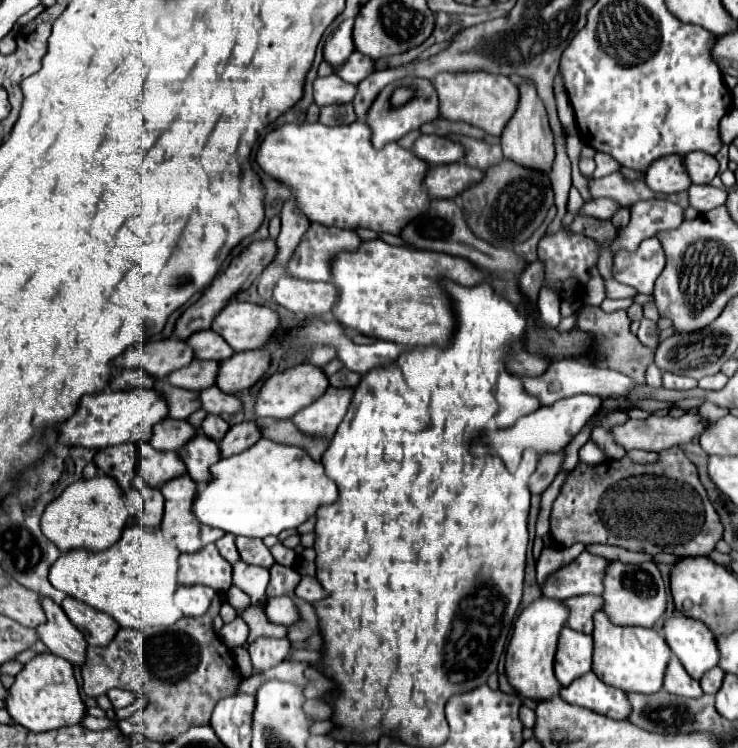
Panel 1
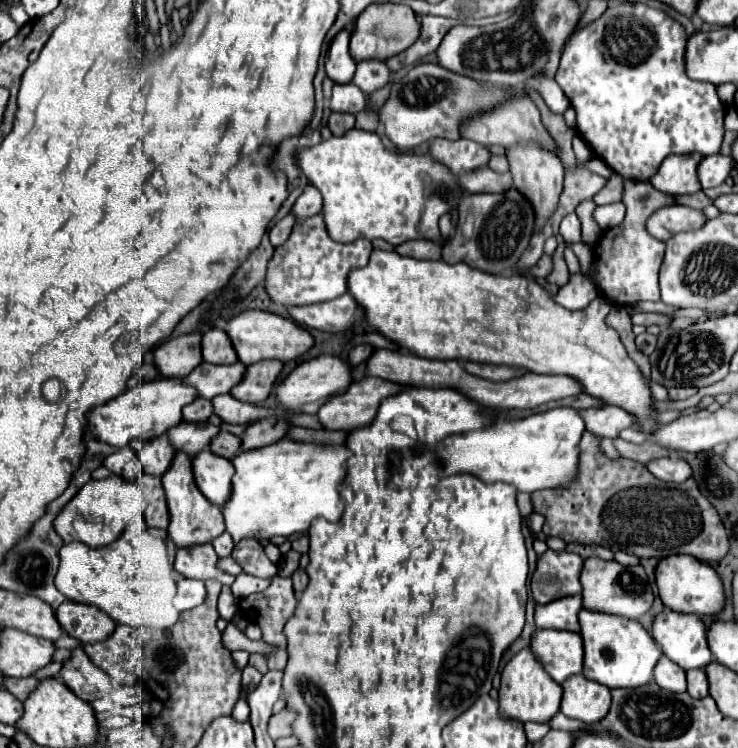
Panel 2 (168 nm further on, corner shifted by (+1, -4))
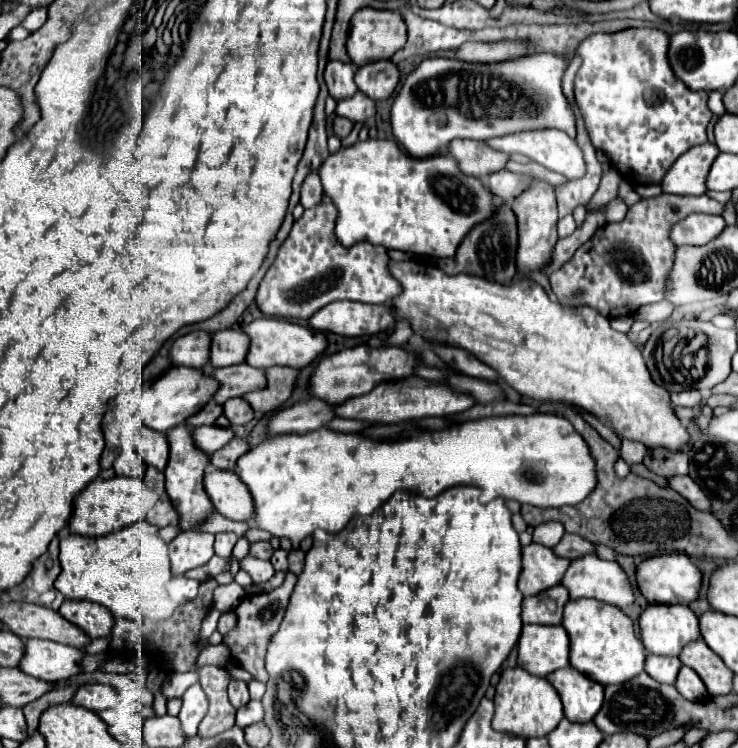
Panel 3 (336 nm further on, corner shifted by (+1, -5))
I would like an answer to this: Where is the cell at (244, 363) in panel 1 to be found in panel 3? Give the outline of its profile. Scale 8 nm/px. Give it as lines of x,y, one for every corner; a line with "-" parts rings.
274,366
266,370
268,376
268,388
250,392
248,396
242,396
248,400
248,404
254,408
254,412
270,414
276,408
280,408
292,394
298,378
298,370
286,368
286,366

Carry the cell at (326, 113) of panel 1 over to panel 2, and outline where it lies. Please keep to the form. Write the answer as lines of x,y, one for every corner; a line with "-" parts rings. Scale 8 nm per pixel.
332,113
328,117
328,129
332,131
332,135
344,135
354,127
354,121
356,119
352,113

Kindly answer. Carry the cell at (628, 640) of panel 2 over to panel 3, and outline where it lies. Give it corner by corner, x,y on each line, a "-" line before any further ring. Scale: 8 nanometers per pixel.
596,599
570,600
564,608
562,626
570,636
570,666
598,684
620,684
644,670
644,646
634,632
632,620
620,608
600,604

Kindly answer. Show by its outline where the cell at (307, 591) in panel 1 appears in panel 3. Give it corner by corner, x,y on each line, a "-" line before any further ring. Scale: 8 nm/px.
290,550
288,552
288,570
300,574
304,566
304,552
302,550

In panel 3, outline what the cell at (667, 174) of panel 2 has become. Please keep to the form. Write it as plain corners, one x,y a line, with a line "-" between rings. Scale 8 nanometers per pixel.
706,142
682,154
664,176
662,188
668,194
706,194
706,176
720,150

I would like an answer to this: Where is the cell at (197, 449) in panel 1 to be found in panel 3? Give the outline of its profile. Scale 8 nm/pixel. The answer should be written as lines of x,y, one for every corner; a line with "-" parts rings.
208,472
204,476
206,492
214,504
214,508
230,518
240,522
250,522
254,518
254,502
248,486
236,476
236,472

